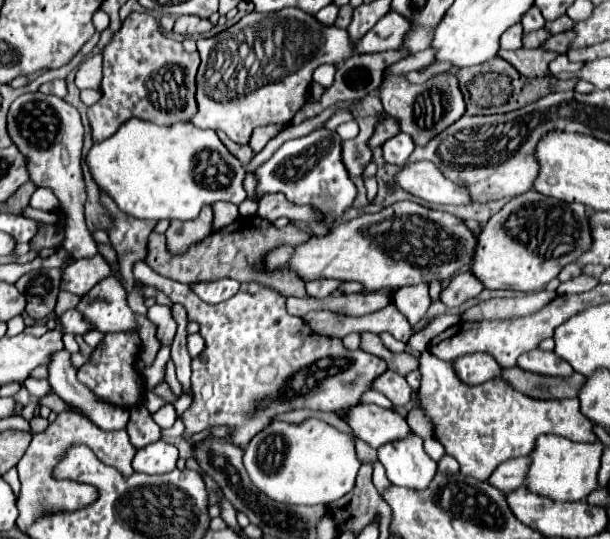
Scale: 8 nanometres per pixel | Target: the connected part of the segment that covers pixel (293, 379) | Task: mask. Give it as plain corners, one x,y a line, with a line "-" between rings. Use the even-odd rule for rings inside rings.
136,261
132,271
134,277
142,283
166,293
172,303
184,305
188,311
188,319
200,325
200,335
206,343
204,351
192,361
194,401
182,413
186,425
184,433
198,433
210,425
236,425
236,431
230,441
238,447
246,447
246,443
256,433
260,433
274,415
282,415
294,409
338,411
344,407
352,407
360,401
360,395
370,387
370,383
388,369
384,359
370,355
362,349
348,351
342,347
340,339
318,335
300,317
288,315
286,297
276,293
274,289
262,287
258,283
242,283
238,293
226,299
226,303
208,305
198,299
198,295
194,295
188,285
158,275
144,261

